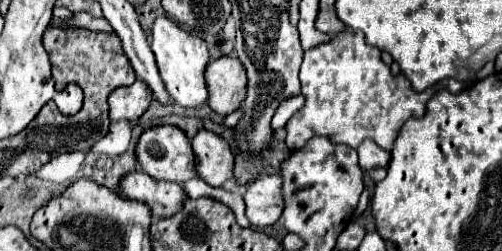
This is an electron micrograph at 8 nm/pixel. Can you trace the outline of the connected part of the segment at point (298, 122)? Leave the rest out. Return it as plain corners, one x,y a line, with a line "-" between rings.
339,32
329,42
305,50
299,78
305,106
303,114
299,110
285,126
285,144
291,150
303,148
313,136
329,136
353,148
359,148
363,140
373,140
391,152
401,126
409,118
423,118
427,100
435,92
449,90
451,94
459,94
465,88
459,80
445,78
423,92
413,90
405,74
391,74
391,68
381,60
381,50
367,44
361,32

